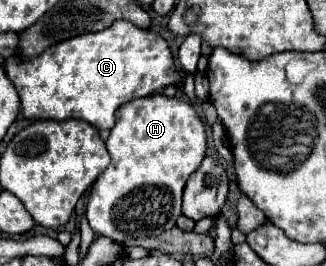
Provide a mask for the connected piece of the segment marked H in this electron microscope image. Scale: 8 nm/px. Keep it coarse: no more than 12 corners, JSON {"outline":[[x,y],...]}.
{"outline":[[161,94],[121,108],[85,216],[115,242],[181,216],[207,132]]}

